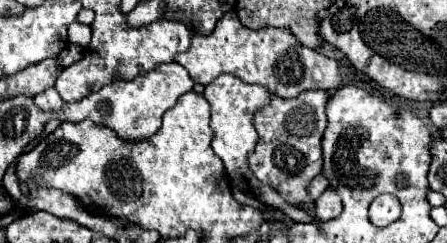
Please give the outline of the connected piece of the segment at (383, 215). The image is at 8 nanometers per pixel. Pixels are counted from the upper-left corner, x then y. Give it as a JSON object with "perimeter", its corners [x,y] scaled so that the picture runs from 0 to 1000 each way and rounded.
{"perimeter":[[[850,802],[832,844],[828,844],[828,909],[841,934],[868,934],[895,893],[895,835],[881,811]]]}

